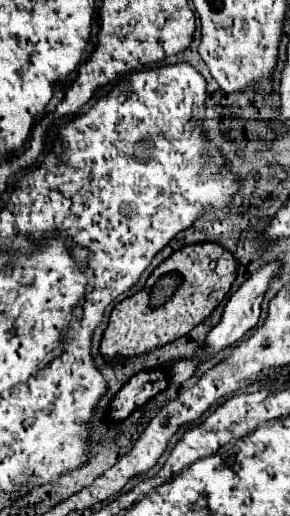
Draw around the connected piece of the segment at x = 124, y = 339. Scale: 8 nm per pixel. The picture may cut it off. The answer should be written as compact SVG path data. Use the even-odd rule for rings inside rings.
M192 244L176 250L170 258L166 258L148 278L142 290L118 302L110 314L108 328L104 330L100 342L100 354L106 362L114 360L130 360L134 356L152 352L160 346L166 346L182 336L186 336L192 328L196 328L228 294L232 282L236 278L236 260L218 244ZM166 272L180 272L182 284L176 294L160 308L148 306L148 292L152 284Z

